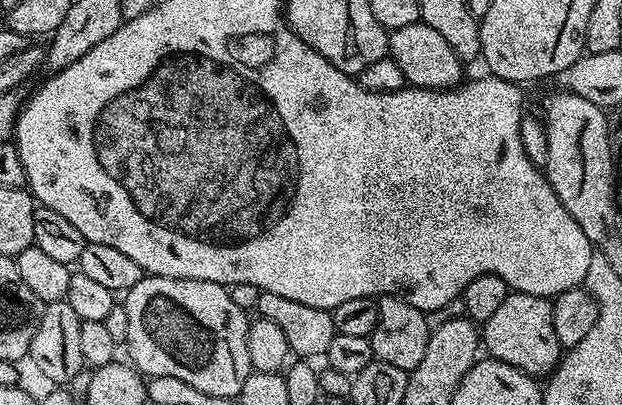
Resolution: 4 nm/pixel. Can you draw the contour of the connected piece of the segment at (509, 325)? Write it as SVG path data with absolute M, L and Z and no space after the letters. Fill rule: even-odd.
M510 292L504 302L500 304L500 308L486 322L481 323L480 338L484 343L485 353L489 357L500 360L504 364L512 364L512 368L520 368L520 372L535 376L553 374L564 353L564 347L560 344L560 340L556 340L556 327L552 325L551 299L531 294Z

